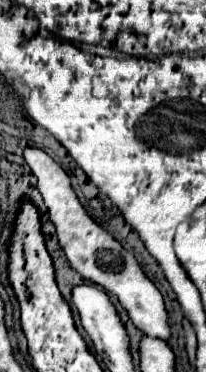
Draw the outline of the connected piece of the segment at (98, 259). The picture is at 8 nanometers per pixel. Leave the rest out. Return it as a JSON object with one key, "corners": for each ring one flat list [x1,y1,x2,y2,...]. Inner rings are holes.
{"corners":[[26,146,24,148,24,160,30,166,32,174,38,178,38,190,48,206,50,220,56,226,56,236,58,242,70,262,70,266,82,274,82,278,102,286,106,292,112,292,122,308,128,312,130,320,134,326,140,326,146,334,158,336,162,340,168,340,170,330,168,330,168,320,166,320,166,308,164,308,164,298,158,292,158,288,146,278,142,272,140,264,132,256,132,252,124,250,118,240,114,240,104,228,100,228,84,210,80,204,76,192,70,186,68,174,40,148]]}

